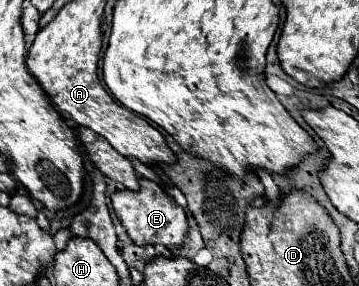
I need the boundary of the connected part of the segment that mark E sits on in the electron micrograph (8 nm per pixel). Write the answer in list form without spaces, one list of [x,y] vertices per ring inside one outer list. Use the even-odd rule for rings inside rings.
[[[141,179],[139,191],[115,191],[111,195],[111,205],[119,221],[123,223],[127,235],[135,245],[165,245],[165,247],[177,247],[183,243],[183,237],[187,233],[187,215],[183,207],[175,203],[173,197],[169,197],[155,181]]]

